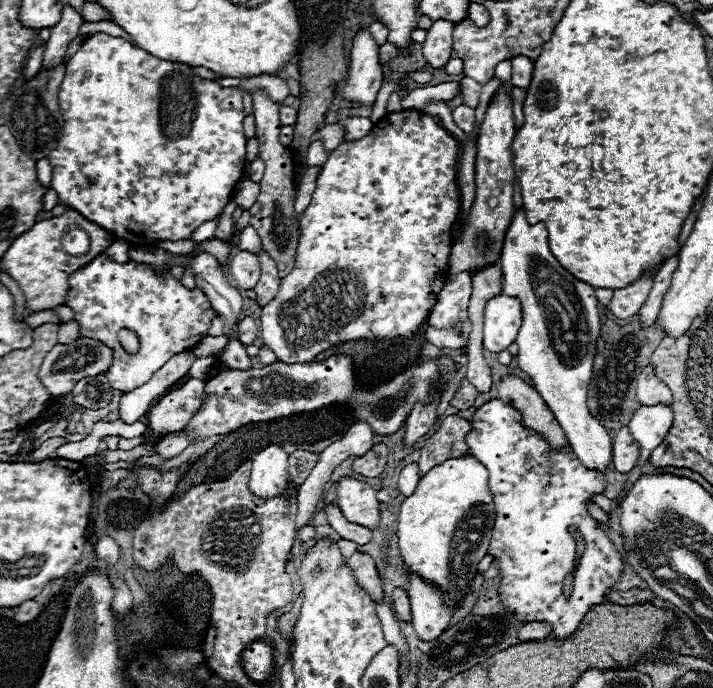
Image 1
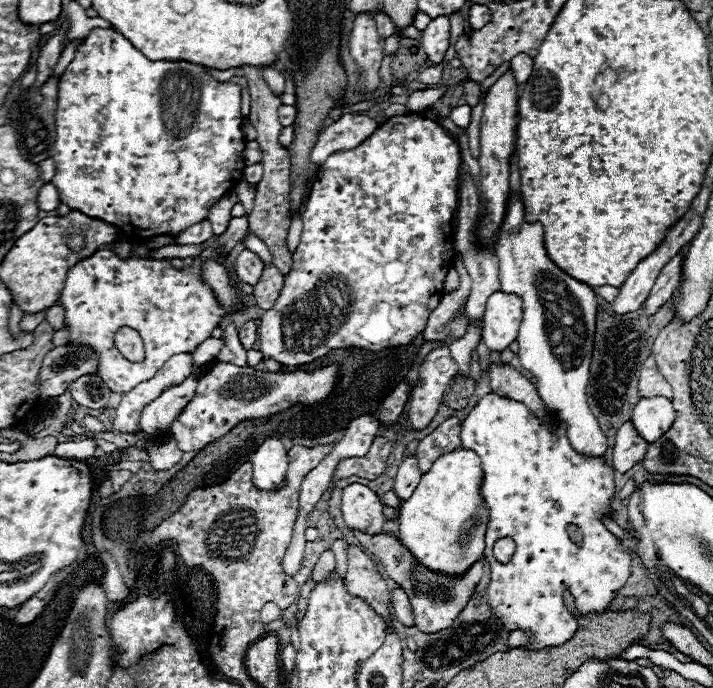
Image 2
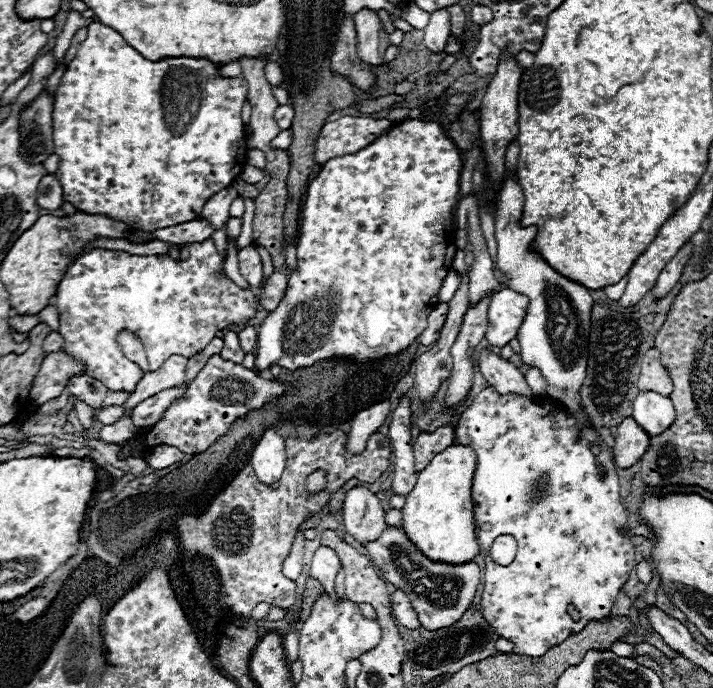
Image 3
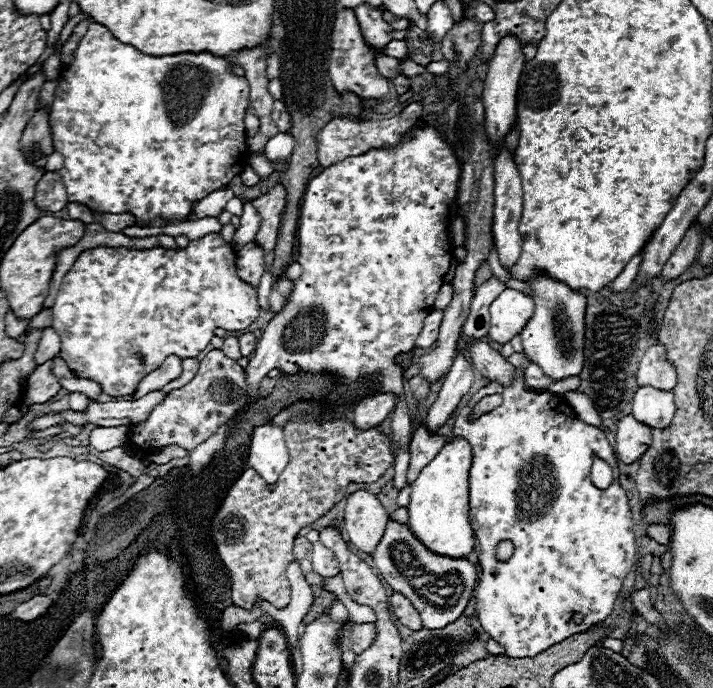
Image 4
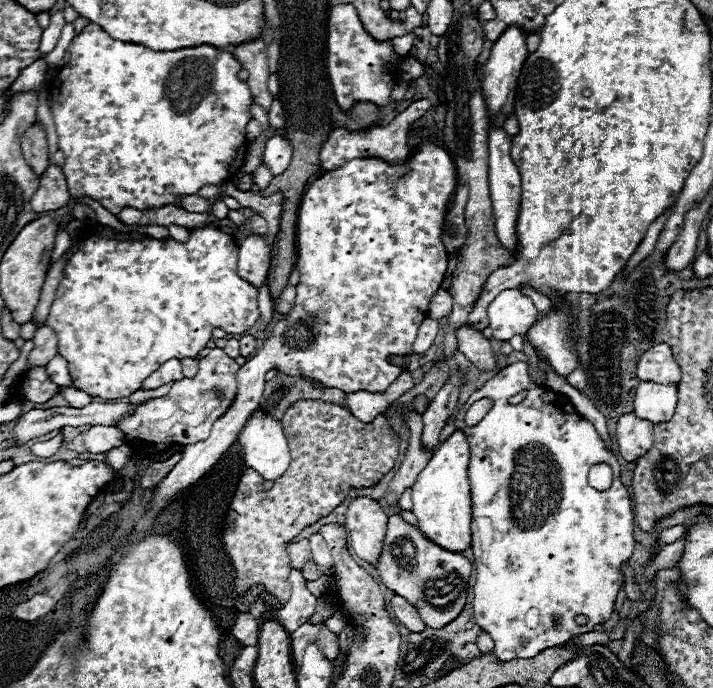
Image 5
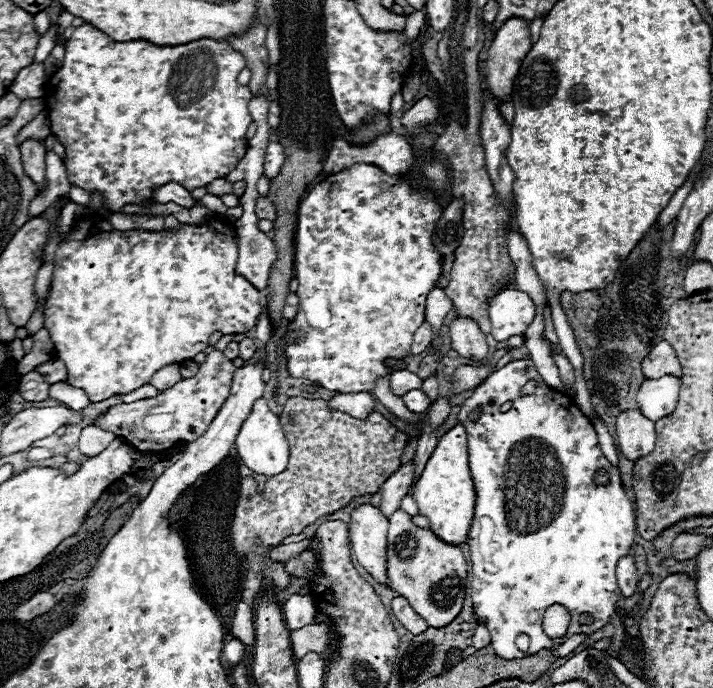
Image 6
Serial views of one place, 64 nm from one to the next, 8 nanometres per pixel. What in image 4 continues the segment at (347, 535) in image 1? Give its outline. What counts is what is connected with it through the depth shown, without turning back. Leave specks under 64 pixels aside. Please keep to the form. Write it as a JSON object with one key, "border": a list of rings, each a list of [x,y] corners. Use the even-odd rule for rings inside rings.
{"border":[[[388,522],[388,528],[384,530],[382,540],[374,548],[374,566],[380,572],[380,578],[394,590],[404,594],[412,606],[418,610],[422,626],[424,628],[444,628],[468,606],[468,600],[476,588],[478,572],[476,566],[464,558],[448,558],[438,556],[426,550],[420,540],[414,538],[414,534],[398,522]]]}

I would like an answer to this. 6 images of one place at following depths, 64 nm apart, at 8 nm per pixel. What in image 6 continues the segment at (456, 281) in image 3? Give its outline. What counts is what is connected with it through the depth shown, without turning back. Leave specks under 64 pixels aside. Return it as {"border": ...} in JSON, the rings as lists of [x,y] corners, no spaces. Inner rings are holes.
{"border":[[[434,288],[434,290],[428,294],[428,298],[426,298],[426,312],[424,312],[426,320],[428,320],[428,322],[432,324],[432,328],[434,328],[432,346],[438,342],[436,334],[438,334],[438,330],[440,330],[440,326],[442,326],[442,322],[444,322],[444,318],[448,316],[450,310],[452,310],[452,300],[444,294],[442,288]]]}

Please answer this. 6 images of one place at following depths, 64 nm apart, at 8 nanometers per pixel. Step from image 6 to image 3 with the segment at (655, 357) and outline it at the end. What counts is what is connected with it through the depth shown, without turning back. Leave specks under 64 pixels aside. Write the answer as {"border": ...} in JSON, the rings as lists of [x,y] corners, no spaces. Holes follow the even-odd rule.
{"border":[[[650,348],[644,358],[642,358],[642,370],[638,378],[638,388],[640,392],[658,392],[664,396],[672,394],[672,380],[664,366],[660,364],[660,354],[656,348]]]}

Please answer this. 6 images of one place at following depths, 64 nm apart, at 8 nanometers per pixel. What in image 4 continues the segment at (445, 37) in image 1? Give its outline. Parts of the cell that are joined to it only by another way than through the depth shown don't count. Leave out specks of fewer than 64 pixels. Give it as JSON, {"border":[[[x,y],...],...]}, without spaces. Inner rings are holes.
{"border":[[[436,2],[430,10],[428,10],[428,36],[432,42],[442,42],[442,38],[448,34],[448,30],[452,28],[452,14],[448,10],[448,6],[444,2]]]}

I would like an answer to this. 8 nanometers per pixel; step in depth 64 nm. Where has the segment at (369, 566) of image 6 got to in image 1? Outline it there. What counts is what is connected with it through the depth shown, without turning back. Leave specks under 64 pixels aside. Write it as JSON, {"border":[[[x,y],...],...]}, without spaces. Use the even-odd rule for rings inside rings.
{"border":[[[342,476],[336,482],[338,506],[348,522],[376,530],[380,526],[380,502],[376,490],[366,482]]]}

